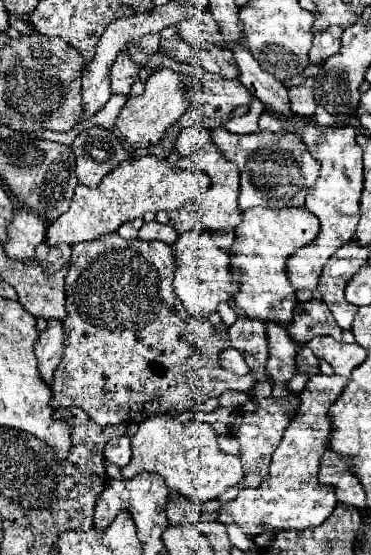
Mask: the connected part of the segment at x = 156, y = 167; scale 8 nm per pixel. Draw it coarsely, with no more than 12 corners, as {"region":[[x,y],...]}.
{"region":[[167,160],[123,162],[79,184],[47,244],[79,244],[145,212],[199,200],[209,178]]}

